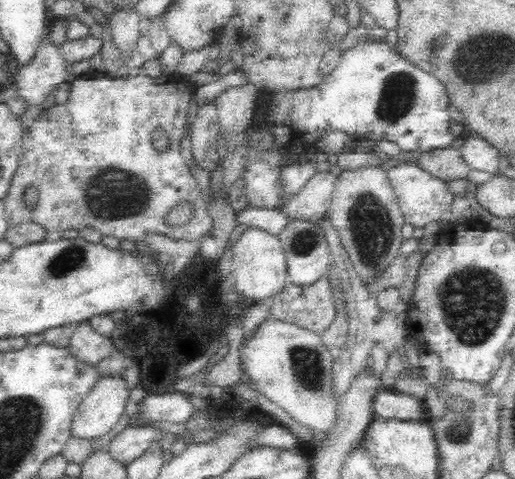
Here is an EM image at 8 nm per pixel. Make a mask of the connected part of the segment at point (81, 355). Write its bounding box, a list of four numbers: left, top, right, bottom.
[67,321,115,366]

